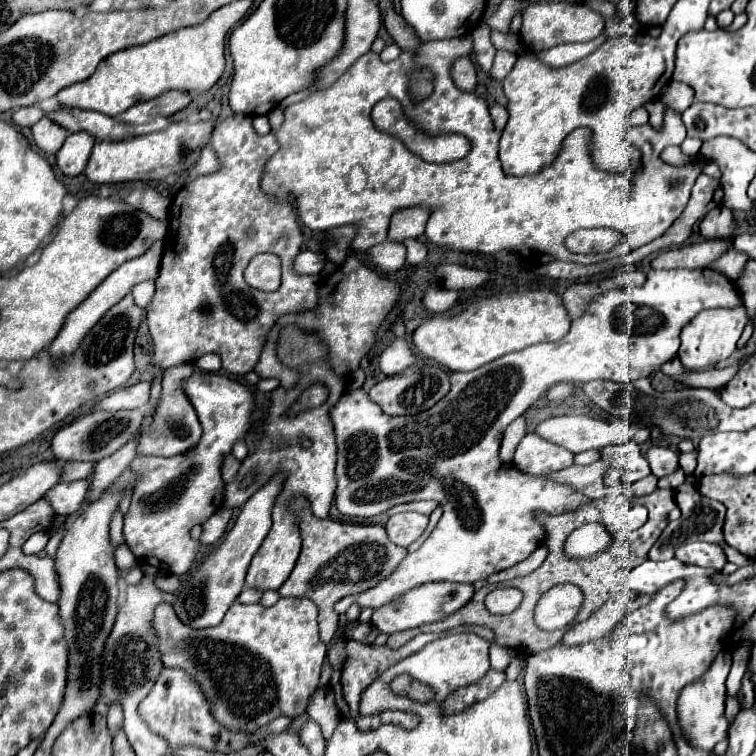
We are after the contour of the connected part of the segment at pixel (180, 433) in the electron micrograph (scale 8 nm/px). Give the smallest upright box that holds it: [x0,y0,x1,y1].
[138,365,202,457]

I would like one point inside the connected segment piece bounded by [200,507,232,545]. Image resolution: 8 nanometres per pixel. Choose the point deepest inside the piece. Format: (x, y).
(214, 528)

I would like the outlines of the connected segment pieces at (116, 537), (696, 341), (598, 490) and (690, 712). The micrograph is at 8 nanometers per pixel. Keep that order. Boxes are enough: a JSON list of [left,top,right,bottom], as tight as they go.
[[110,511,124,547],[678,303,748,371],[548,459,608,499],[678,649,732,751]]

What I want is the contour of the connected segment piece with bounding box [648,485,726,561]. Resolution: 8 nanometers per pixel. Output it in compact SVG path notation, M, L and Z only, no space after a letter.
M680 485L676 489L676 503L682 509L682 517L678 521L672 521L668 525L668 529L664 529L662 537L656 541L654 549L650 549L648 557L652 561L666 561L674 557L674 551L690 541L708 541L708 543L718 543L724 545L724 535L722 535L722 527L724 527L724 517L726 517L726 507L720 501L712 501L704 495L698 493L696 487L692 485Z

